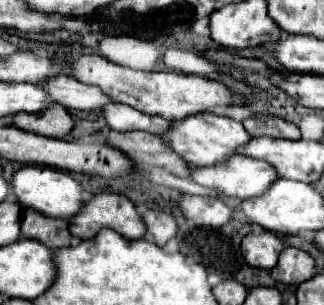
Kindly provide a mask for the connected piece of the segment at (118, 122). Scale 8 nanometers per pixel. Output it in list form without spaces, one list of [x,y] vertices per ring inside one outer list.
[[[108,103],[106,107],[102,107],[104,119],[108,123],[110,129],[114,131],[148,131],[154,135],[162,135],[164,131],[168,131],[170,121],[154,117],[154,115],[146,115],[130,105],[122,105],[122,103]]]

